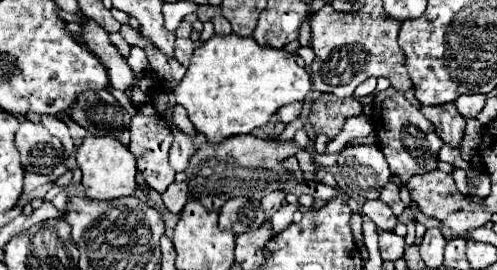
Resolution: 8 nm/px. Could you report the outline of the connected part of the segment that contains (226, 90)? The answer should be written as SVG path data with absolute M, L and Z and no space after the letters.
M213 35L209 41L195 49L187 73L173 89L173 93L175 101L187 109L195 129L203 133L209 143L221 143L227 137L245 135L257 127L267 125L271 115L275 115L279 107L293 101L303 101L309 87L309 73L301 69L295 63L293 55L289 55L287 51L233 51L233 39L227 39L227 35Z

